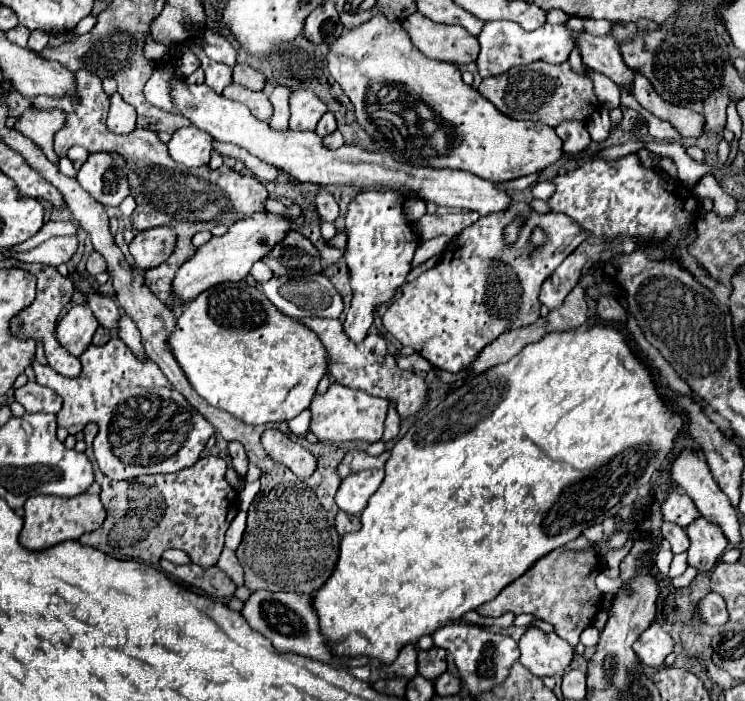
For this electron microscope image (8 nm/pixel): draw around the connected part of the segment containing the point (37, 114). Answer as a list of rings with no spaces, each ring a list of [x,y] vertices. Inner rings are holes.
[[[28,108],[14,124],[16,132],[20,132],[22,136],[30,138],[36,146],[40,146],[46,154],[48,160],[58,162],[58,156],[52,148],[52,138],[54,134],[64,126],[64,112],[62,110],[50,110],[50,112],[42,112],[36,108]]]

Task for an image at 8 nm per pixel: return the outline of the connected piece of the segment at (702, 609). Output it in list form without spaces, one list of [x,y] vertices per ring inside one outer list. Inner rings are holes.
[[[710,592],[704,598],[700,598],[696,602],[696,612],[710,626],[722,626],[724,622],[728,622],[728,612],[726,612],[724,600],[716,592]]]

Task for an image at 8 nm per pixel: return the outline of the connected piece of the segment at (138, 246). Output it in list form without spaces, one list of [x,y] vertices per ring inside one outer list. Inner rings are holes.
[[[156,226],[138,232],[130,242],[130,254],[134,256],[136,268],[150,270],[162,264],[176,248],[176,232],[170,226]]]

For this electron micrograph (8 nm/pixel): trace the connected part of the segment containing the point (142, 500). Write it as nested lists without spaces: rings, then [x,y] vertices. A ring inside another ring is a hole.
[[[96,424],[84,428],[86,456],[94,464],[96,482],[100,484],[100,500],[106,510],[104,524],[78,540],[86,546],[98,548],[100,552],[114,558],[134,558],[146,564],[156,564],[164,550],[178,548],[190,556],[194,564],[210,568],[216,564],[222,548],[224,534],[238,512],[238,494],[232,490],[225,476],[227,463],[219,456],[200,458],[194,466],[172,474],[144,475],[134,480],[116,482],[100,472],[92,454],[92,440],[98,432]],[[232,496],[232,502],[228,498]],[[166,512],[166,520],[164,520]]]

